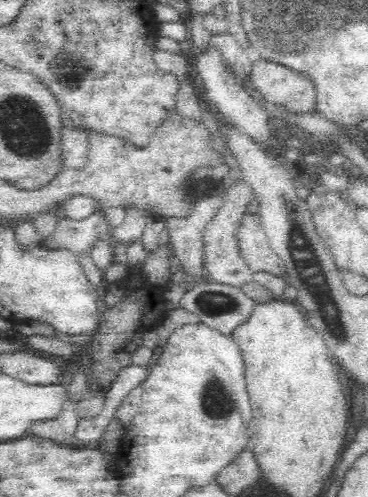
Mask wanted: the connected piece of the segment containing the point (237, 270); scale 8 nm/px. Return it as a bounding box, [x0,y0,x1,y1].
[205,180,255,290]

